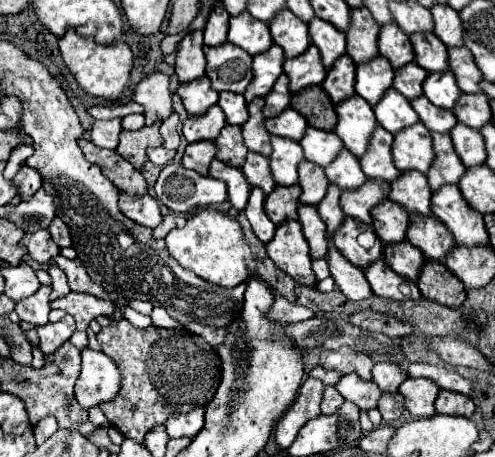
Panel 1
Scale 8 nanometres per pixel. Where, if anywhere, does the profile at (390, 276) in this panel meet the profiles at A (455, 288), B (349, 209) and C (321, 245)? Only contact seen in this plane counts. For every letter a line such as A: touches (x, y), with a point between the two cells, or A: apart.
A: touches (418, 287)
B: apart
C: apart

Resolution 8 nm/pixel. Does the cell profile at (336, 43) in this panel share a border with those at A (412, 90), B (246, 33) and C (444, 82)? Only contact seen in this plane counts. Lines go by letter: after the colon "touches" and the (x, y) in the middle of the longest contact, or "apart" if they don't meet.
A: apart
B: apart
C: apart

